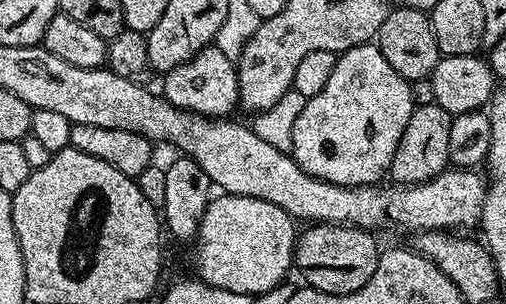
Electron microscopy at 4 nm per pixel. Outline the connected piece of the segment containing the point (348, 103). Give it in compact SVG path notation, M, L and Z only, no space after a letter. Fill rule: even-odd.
M377 45L353 46L341 51L335 57L332 76L328 76L328 84L306 100L304 112L296 116L296 128L292 128L292 144L289 153L295 164L308 176L331 182L337 186L372 186L387 177L392 156L400 144L400 136L404 136L404 128L408 128L408 120L414 111L414 97L410 91L410 83L378 50Z

